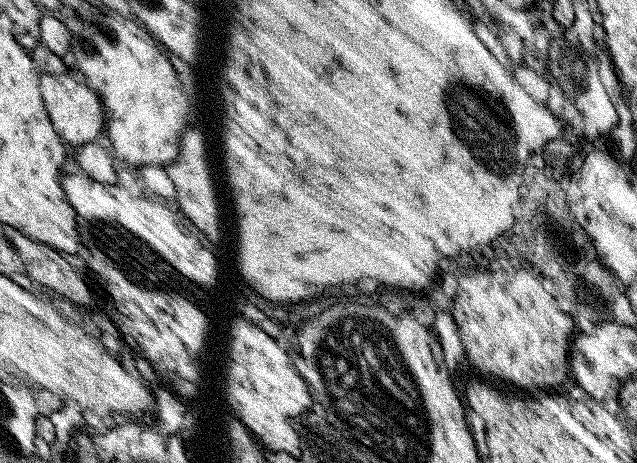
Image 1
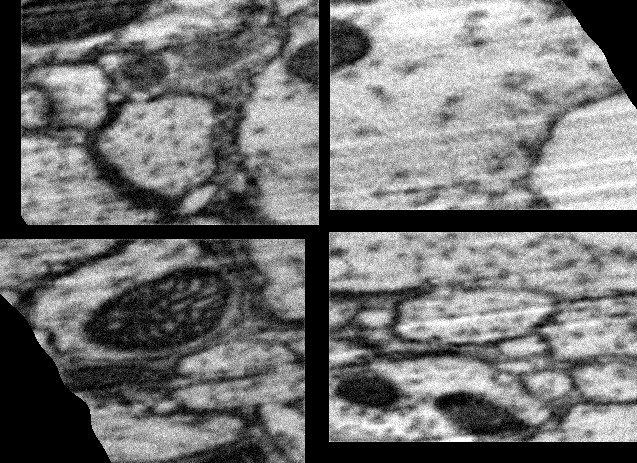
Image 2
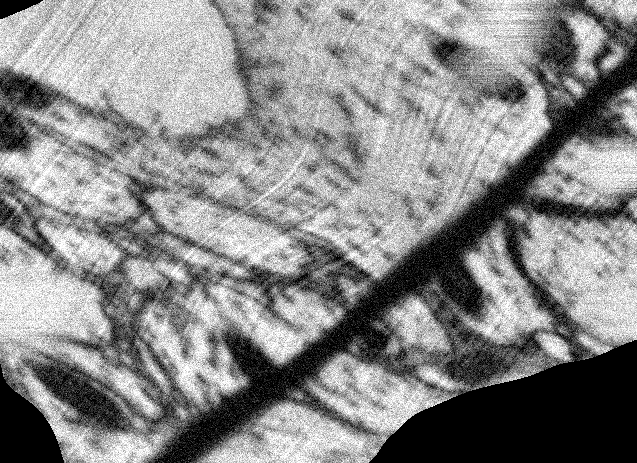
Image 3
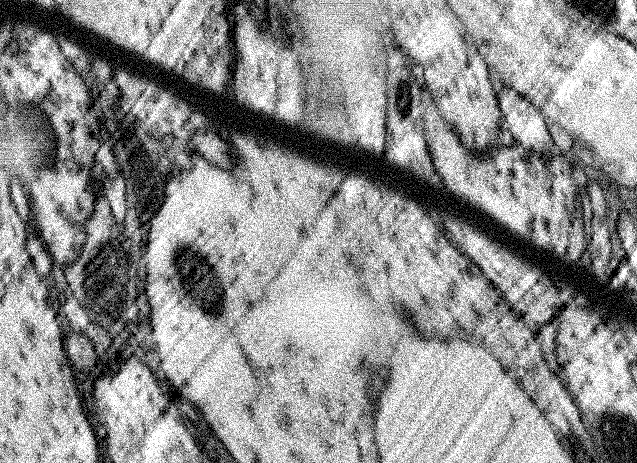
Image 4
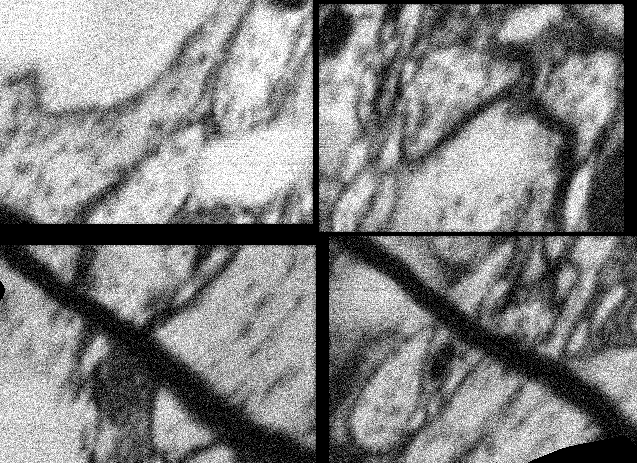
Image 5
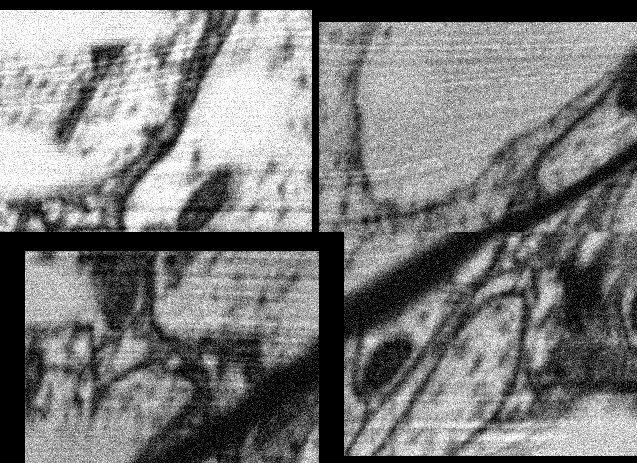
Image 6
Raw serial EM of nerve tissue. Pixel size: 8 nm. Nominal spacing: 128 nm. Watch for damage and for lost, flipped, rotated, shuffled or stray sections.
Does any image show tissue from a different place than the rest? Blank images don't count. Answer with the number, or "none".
none

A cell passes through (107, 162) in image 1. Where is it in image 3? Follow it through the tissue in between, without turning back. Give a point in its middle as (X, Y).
(141, 272)

